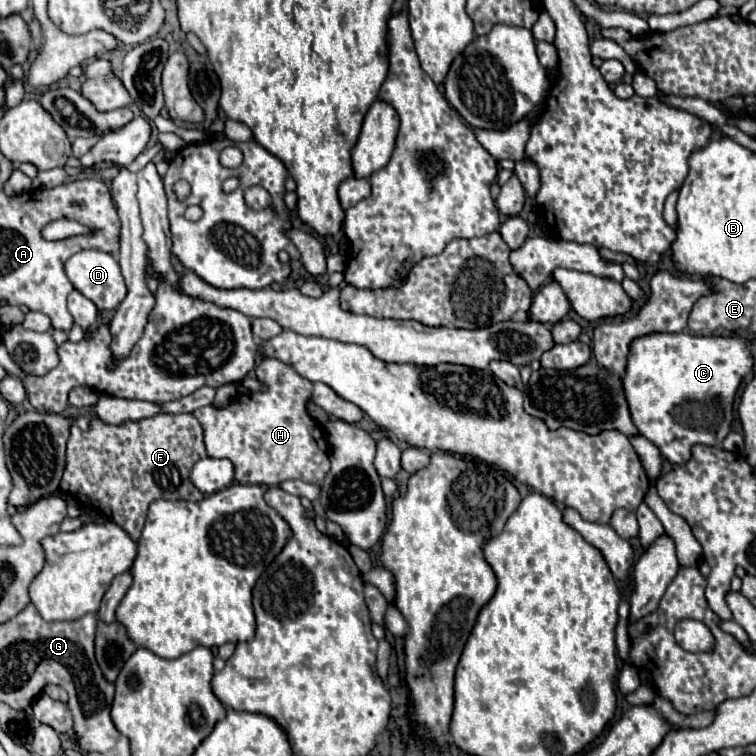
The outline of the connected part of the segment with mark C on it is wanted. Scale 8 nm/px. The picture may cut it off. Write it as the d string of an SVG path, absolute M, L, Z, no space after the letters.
M689 332L679 334L653 334L637 338L631 344L627 372L623 376L623 390L637 430L651 440L661 456L671 464L685 464L693 444L721 444L729 434L733 420L733 400L743 376L751 370L753 360L749 354L749 342L741 334L729 336L695 336Z

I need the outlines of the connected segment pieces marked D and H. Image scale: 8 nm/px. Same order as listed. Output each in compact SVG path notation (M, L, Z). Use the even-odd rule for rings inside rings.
M81 250L77 254L73 254L67 264L65 264L65 272L67 278L71 280L71 284L89 300L93 300L97 304L97 308L101 310L115 310L123 298L127 296L127 286L125 280L121 276L121 268L119 262L115 260L115 256L101 252L101 250Z
M266 358L256 366L256 378L267 384L267 392L261 394L241 394L231 400L227 406L203 406L193 412L203 428L203 440L207 454L211 458L229 458L235 466L235 480L241 484L265 484L277 486L285 480L305 480L305 482L321 482L329 472L329 456L327 442L323 436L323 428L307 414L305 404L311 396L313 384L301 378L293 366Z

